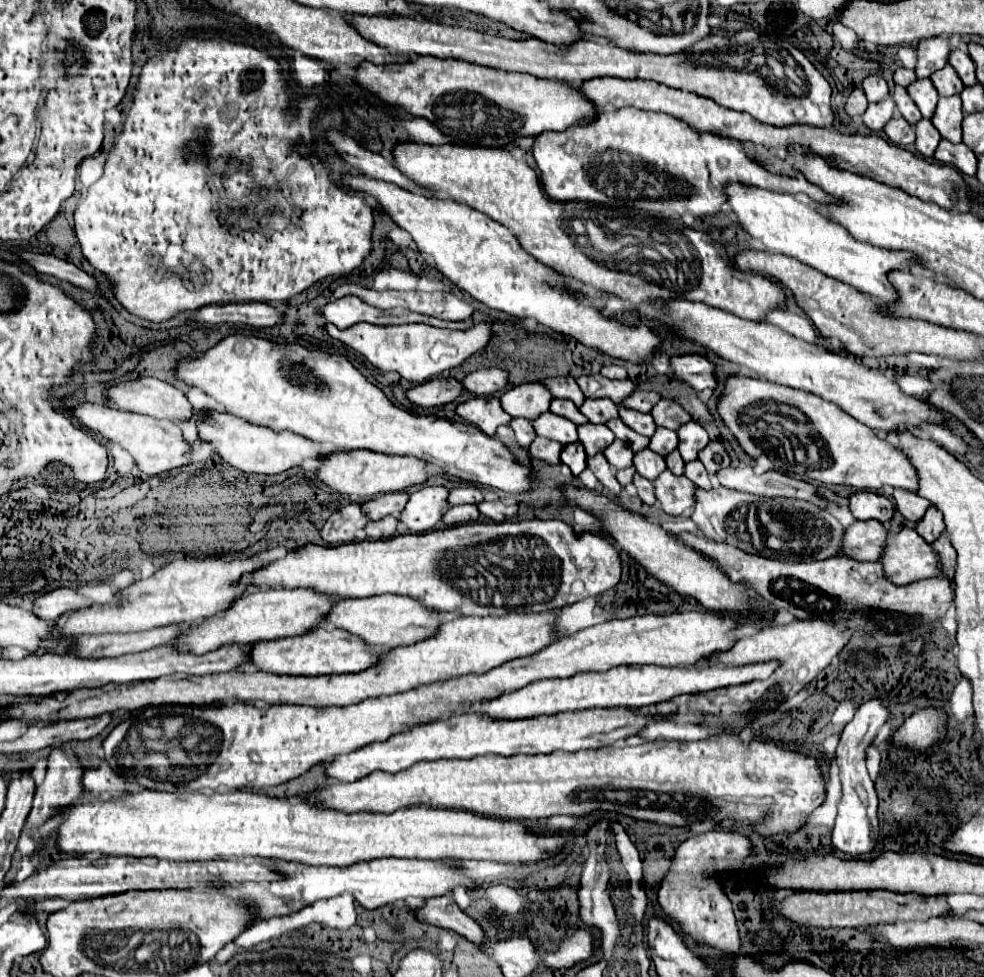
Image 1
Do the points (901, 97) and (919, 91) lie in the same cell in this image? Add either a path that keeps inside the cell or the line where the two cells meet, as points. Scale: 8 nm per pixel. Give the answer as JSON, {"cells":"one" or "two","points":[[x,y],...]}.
{"cells":"two","points":[[907,88],[908,95],[910,95],[912,101],[914,101],[914,103],[918,106],[919,112],[923,115],[923,118]]}

